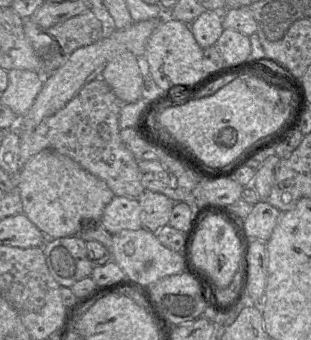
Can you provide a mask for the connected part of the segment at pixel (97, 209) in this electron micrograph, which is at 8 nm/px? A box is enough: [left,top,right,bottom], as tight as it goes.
[16,149,114,239]

